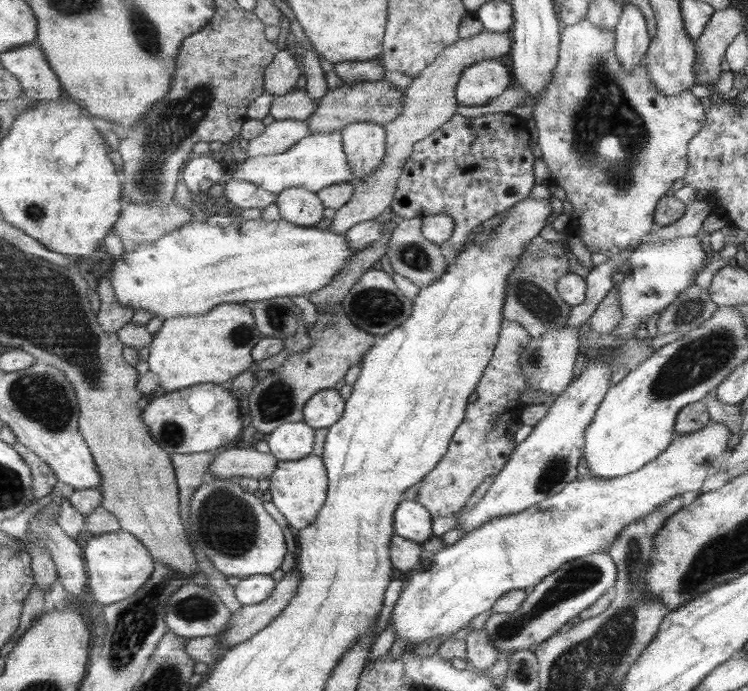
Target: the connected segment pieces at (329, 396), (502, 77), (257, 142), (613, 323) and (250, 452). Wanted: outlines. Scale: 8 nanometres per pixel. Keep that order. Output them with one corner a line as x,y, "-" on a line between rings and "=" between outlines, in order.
322,389
306,406
305,422
318,429
337,425
345,417
347,410
346,398
342,398
339,390
=
501,59
486,60
466,69
458,85
462,105
484,106
514,85
514,70
=
290,119
275,120
267,126
266,132
249,142
249,156
270,156
284,154
301,140
314,134
310,122
=
612,287
590,317
591,328
600,334
612,333
622,322
624,313
618,301
618,287
=
244,445
235,446
218,455
217,462
210,468
211,479
216,477
232,480
240,476
271,481
281,464
271,452
260,452

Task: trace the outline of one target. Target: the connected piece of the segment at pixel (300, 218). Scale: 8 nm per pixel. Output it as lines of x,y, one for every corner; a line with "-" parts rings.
304,187
286,189
279,195
277,204
284,219
305,227
322,222
327,207
318,192

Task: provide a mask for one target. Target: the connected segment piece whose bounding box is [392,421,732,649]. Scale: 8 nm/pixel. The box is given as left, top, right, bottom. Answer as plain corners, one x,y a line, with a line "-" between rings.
711,421
707,426
700,428
698,431
690,432
688,434
676,434
671,441
671,444
666,447
666,450
662,451
662,454
659,454
655,460
648,462
648,464
637,472
626,474
626,476
621,478
612,479
589,476
579,477
574,479
572,482
569,482
569,484
566,485
564,489
560,490
558,494
546,498
546,500
538,505
530,506
529,509
524,509
521,513
510,514
510,516
494,517
494,520
490,520
488,524
480,526
481,528
479,530
468,533
454,545
446,547
436,553
435,566
433,568
430,568
430,570
427,571
413,572
408,575
408,586
403,590
400,599
397,601
392,612
392,625
394,626
394,630
396,630
396,636
405,639
408,649
414,649
422,642
428,643
431,640
436,640
436,638
442,638
442,636
455,636
458,630
462,630
462,628
469,626
470,622
472,622
476,616
480,616
482,612
493,610
494,605
496,605
506,593
513,590
524,590
540,585
542,580
549,577
550,574
556,572
556,570
560,569
561,566
564,566
567,562
573,561
574,559
588,556
589,554
604,553
604,550
609,550
611,548
611,545
619,538
620,532
624,528
627,528
629,524
636,522
636,520
640,520
640,518
644,518
646,514
650,514
652,510
656,510
658,506
666,504
666,502
672,500
672,498
678,496
681,497
683,494
686,494
686,492
698,492
708,476
712,476
719,472
722,473
720,463
723,463
724,452
728,449
728,441
731,435
732,433
724,424

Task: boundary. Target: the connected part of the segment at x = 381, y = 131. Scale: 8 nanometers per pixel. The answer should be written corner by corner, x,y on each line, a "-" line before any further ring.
354,122
342,133
350,165
356,171
358,180
378,172
378,167
387,157
389,134
386,125
377,122

